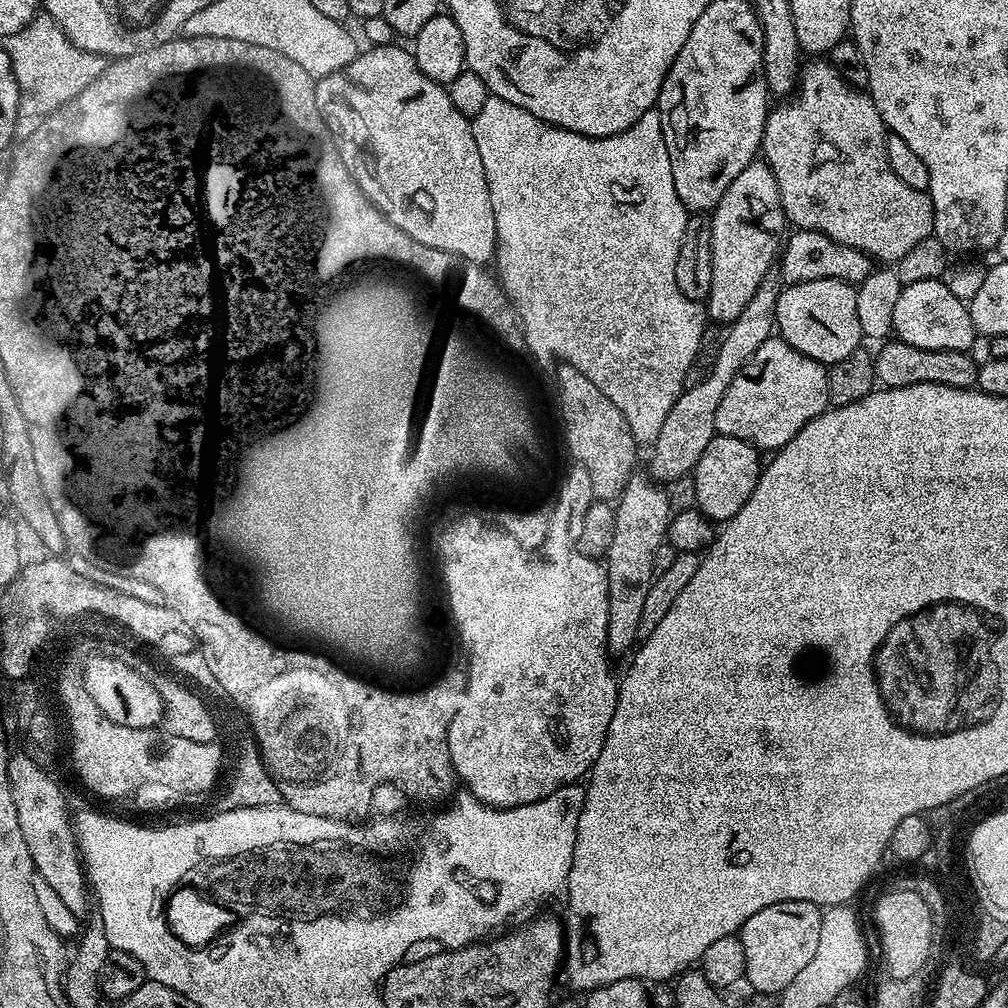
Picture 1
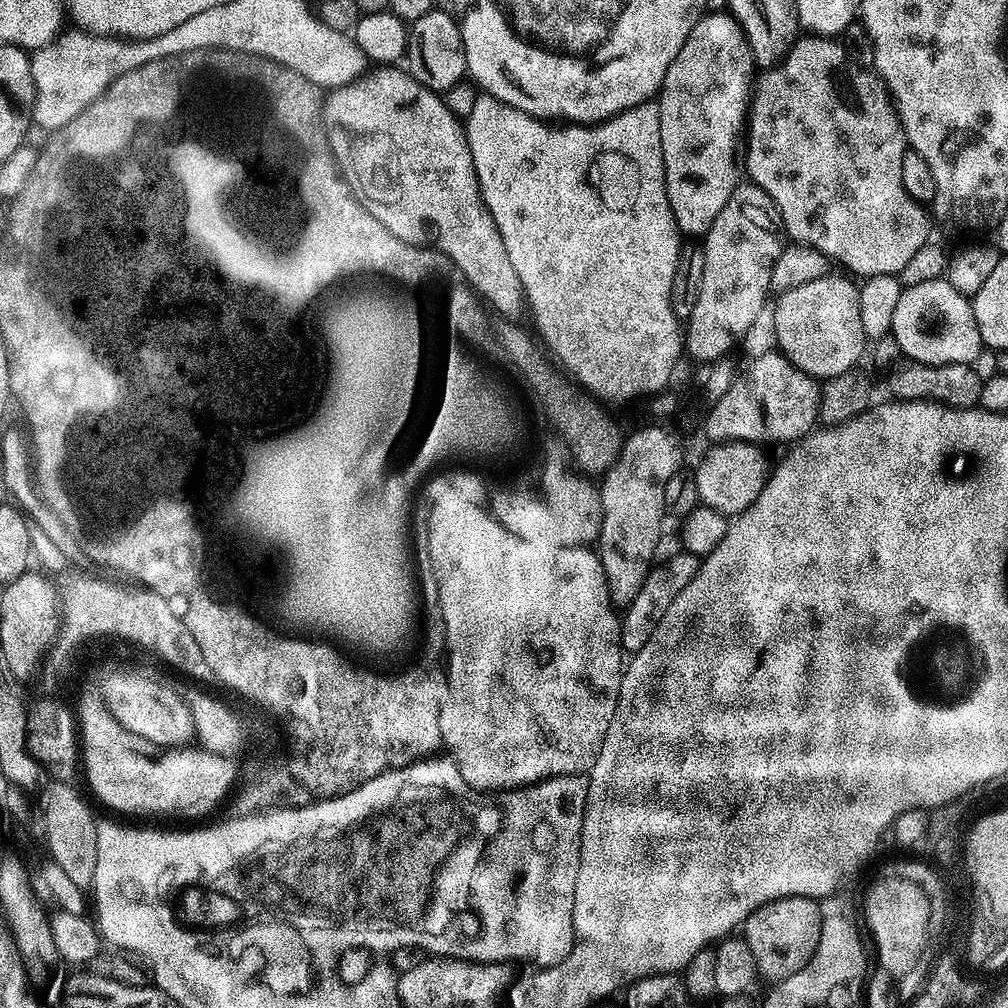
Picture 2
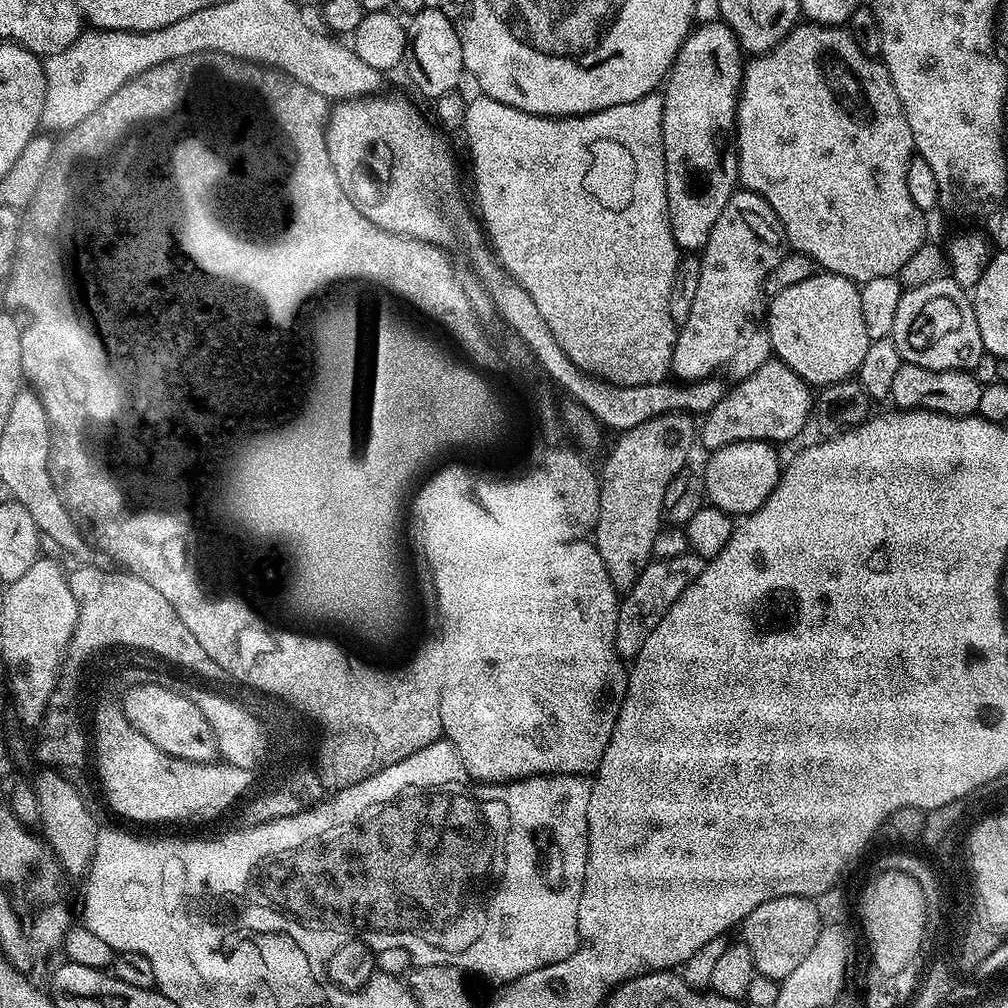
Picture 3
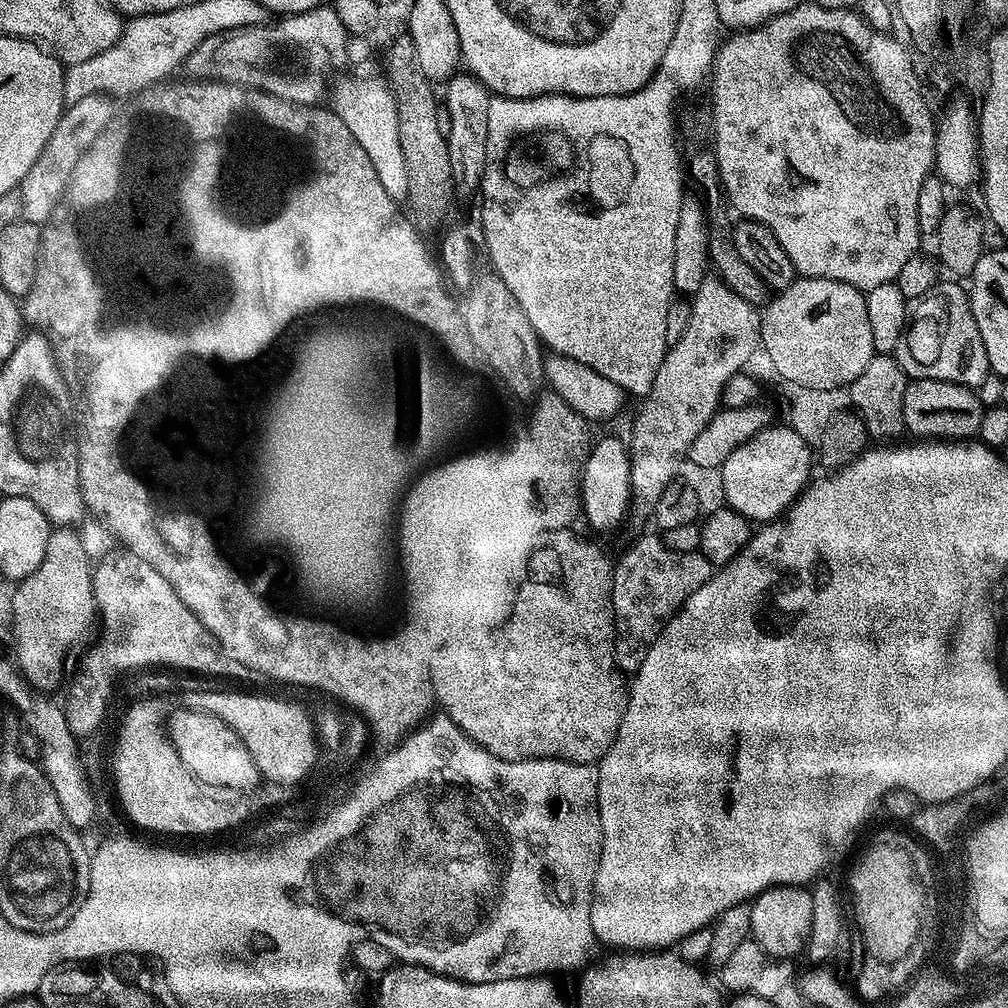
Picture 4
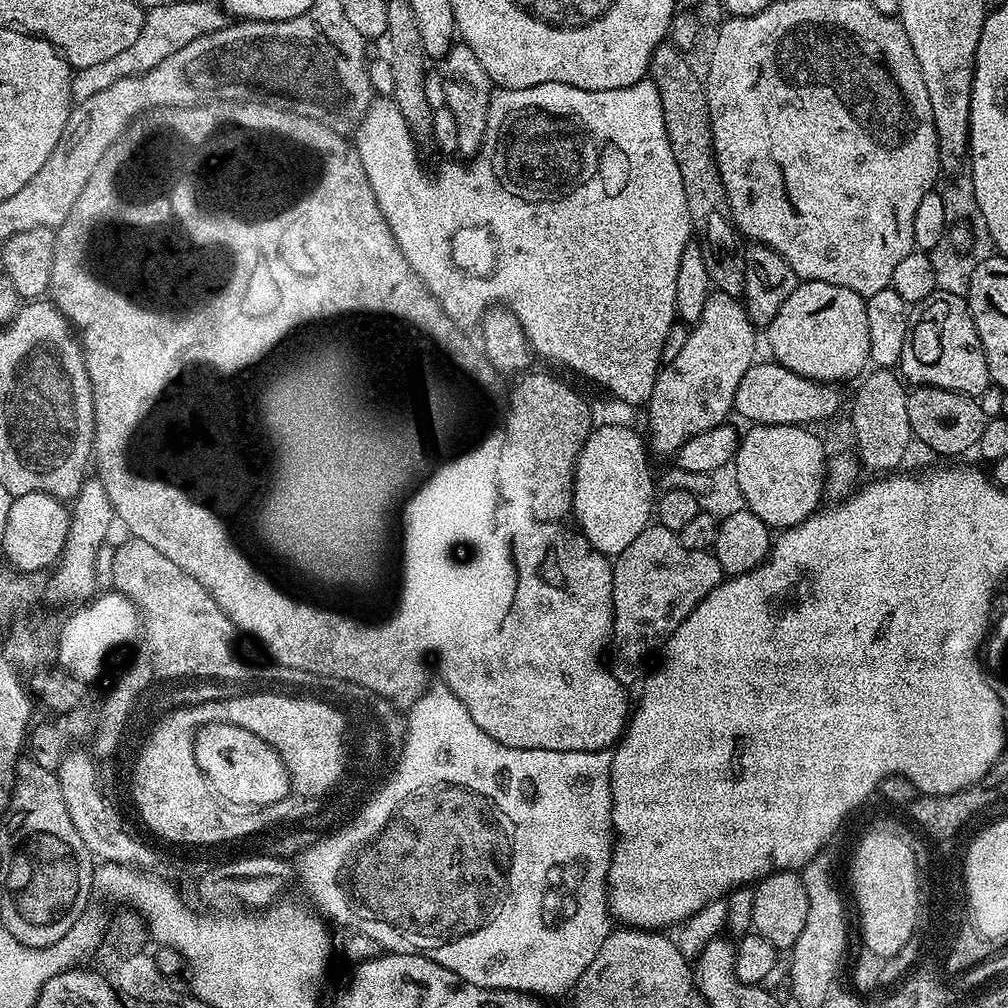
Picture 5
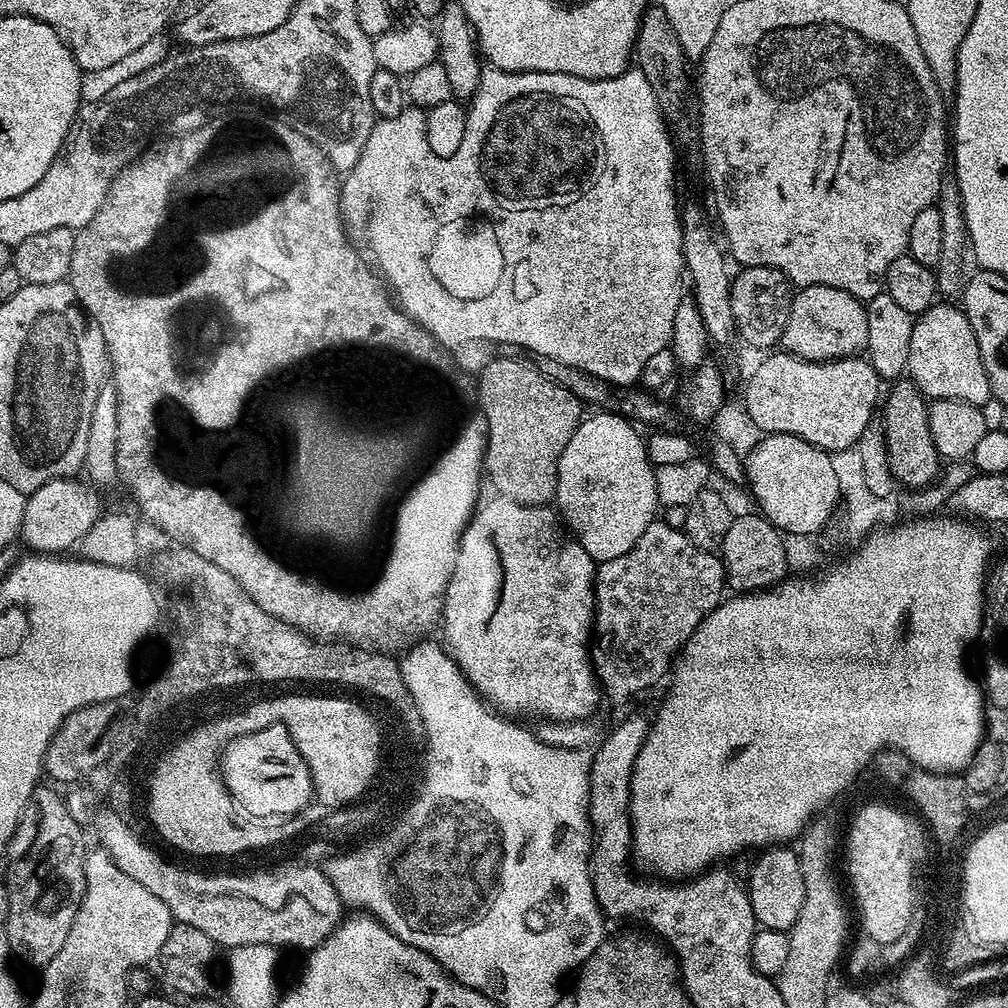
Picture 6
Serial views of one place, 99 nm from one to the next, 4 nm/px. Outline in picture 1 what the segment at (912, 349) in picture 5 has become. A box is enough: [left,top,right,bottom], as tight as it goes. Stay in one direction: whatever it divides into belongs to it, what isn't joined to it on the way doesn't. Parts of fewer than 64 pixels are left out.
[892,280,978,352]

